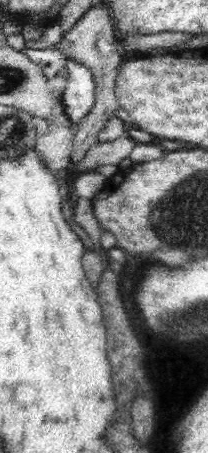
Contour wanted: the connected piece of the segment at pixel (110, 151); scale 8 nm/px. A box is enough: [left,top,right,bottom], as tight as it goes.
[75,135,136,175]

